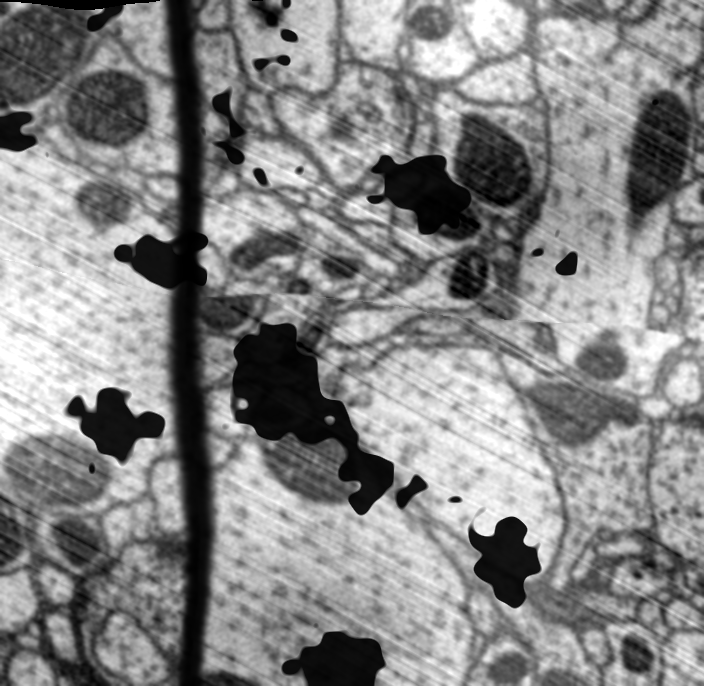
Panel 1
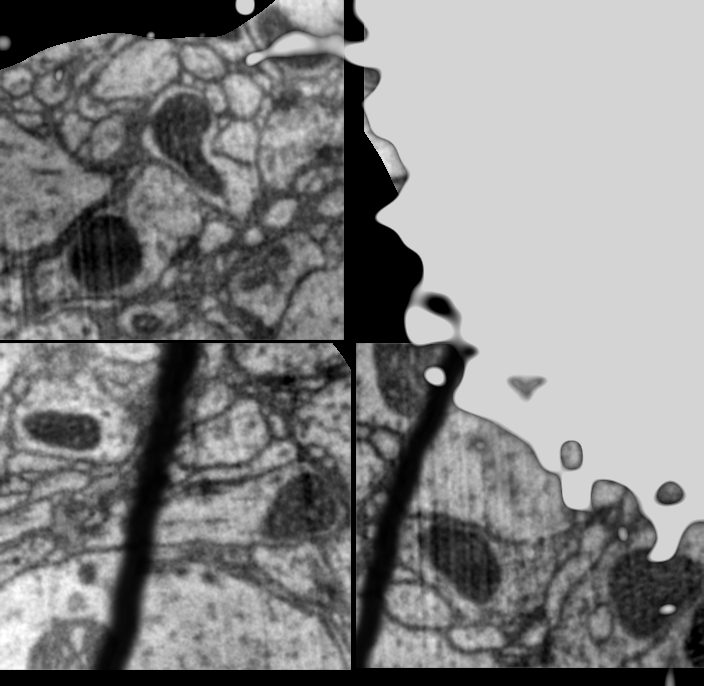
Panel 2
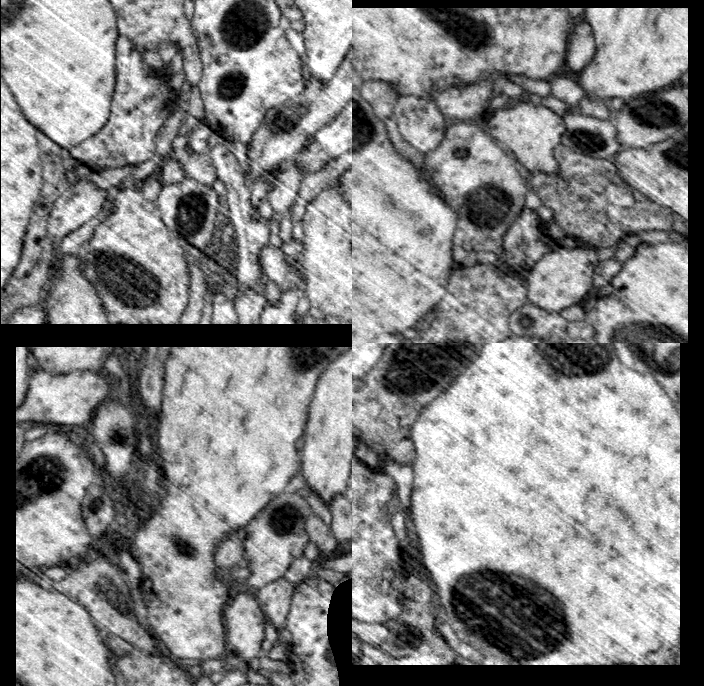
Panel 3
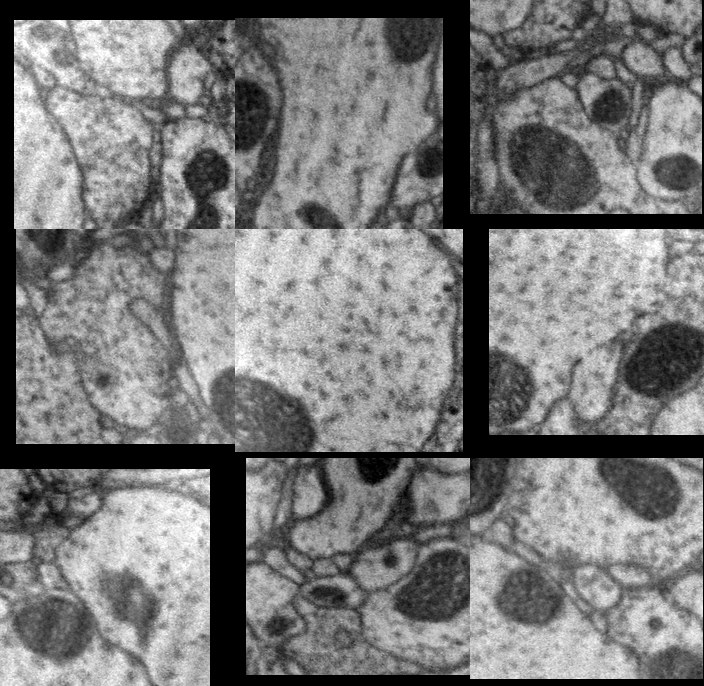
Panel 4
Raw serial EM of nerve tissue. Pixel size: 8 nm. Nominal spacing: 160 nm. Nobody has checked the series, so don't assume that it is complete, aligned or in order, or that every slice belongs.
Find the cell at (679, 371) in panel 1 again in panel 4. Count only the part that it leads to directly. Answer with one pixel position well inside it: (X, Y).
(187, 71)

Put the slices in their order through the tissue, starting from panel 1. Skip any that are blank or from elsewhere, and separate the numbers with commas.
1, 4, 3, 2

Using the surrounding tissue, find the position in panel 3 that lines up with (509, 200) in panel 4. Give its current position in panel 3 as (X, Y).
(91, 318)

